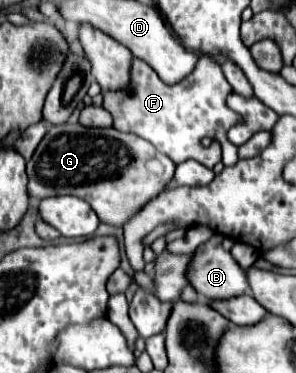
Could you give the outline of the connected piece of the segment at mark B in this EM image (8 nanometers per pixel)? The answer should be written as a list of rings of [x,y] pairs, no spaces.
[[[215,233],[193,253],[193,265],[189,265],[189,285],[203,299],[229,299],[249,293],[245,271],[223,249],[221,241],[223,237]]]

